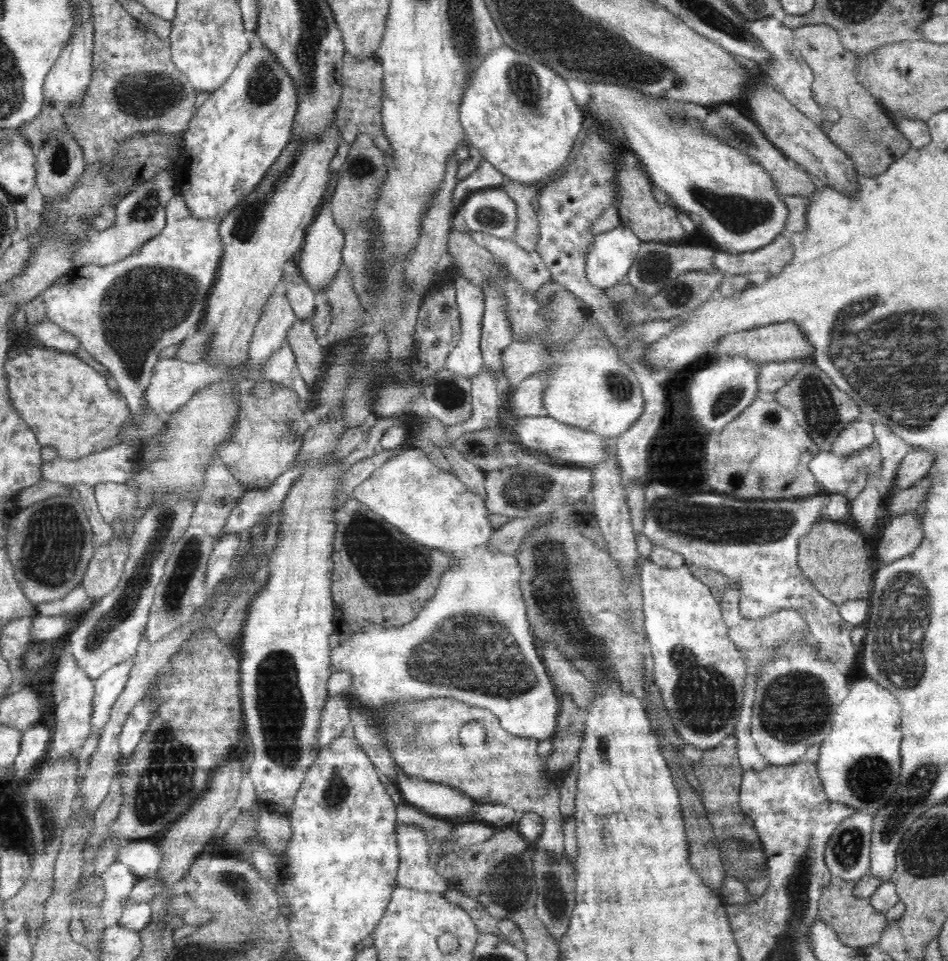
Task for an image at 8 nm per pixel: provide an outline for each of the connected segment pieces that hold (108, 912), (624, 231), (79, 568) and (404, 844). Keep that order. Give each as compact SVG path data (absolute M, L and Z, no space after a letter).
M118 860L108 866L101 877L105 885L105 898L98 907L100 907L104 924L111 927L118 925L122 911L130 904L129 898L132 890L142 877L136 875L129 866Z
M622 225L596 235L587 248L588 281L602 291L624 281L641 244L639 237Z
M57 496L35 502L8 519L6 547L14 576L32 604L64 598L84 578L96 543L88 513L80 499Z
M396 824L400 860L399 886L420 892L445 893L449 883L429 863L426 833L412 824Z

